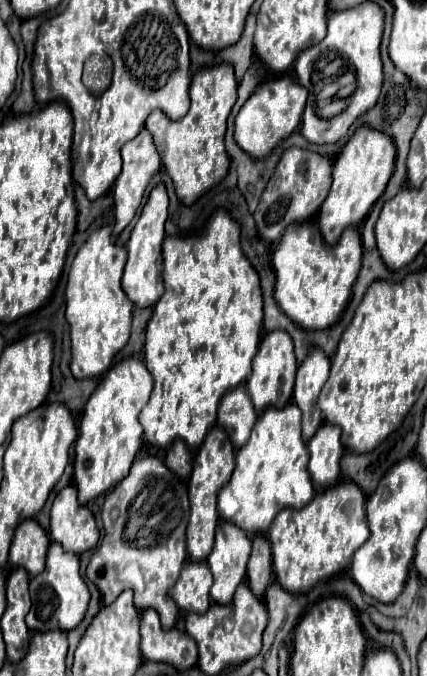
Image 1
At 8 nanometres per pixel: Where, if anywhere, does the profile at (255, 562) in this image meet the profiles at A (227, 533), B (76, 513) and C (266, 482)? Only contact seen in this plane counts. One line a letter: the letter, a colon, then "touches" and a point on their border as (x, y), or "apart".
A: touches (248, 558)
B: apart
C: touches (258, 534)

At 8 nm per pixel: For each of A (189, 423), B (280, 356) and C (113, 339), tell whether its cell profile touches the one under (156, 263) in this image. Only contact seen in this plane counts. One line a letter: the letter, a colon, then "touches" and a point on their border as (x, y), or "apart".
A: touches (162, 271)
B: apart
C: touches (121, 277)

